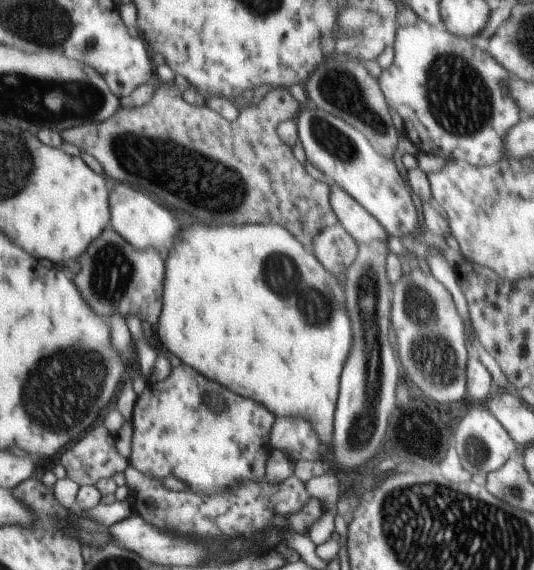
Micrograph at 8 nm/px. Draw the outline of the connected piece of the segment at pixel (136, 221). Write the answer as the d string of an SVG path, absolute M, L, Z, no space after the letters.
M118 182L108 197L108 208L110 226L124 237L125 241L132 244L137 249L145 249L148 247L158 248L158 250L168 250L172 240L178 236L180 232L180 224L178 220L163 208L160 204L148 198L147 194L142 194L122 182Z

